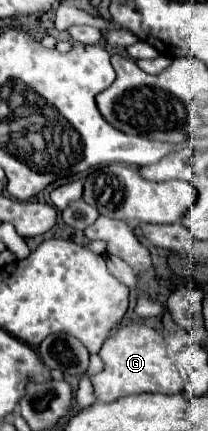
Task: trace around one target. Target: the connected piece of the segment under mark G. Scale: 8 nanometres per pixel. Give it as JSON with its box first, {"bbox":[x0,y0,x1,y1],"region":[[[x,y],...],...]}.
{"bbox":[90,324,184,402],"region":[[[128,324],[120,328],[114,336],[106,338],[100,356],[104,360],[104,370],[90,378],[98,402],[112,402],[120,396],[138,394],[138,392],[178,394],[184,390],[184,380],[180,378],[176,362],[170,358],[166,350],[162,334],[150,326]]]}

